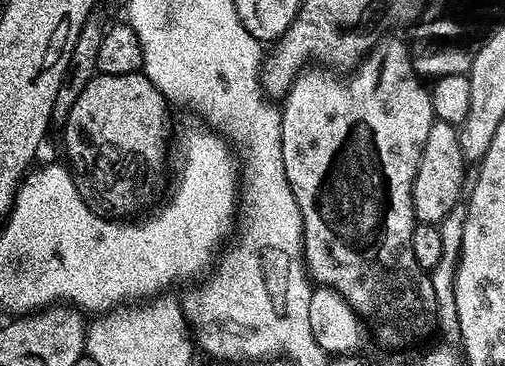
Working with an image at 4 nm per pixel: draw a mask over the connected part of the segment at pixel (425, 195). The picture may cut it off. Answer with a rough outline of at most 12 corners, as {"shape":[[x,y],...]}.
{"shape":[[437,120],[413,186],[416,223],[443,224],[463,173],[458,129]]}

